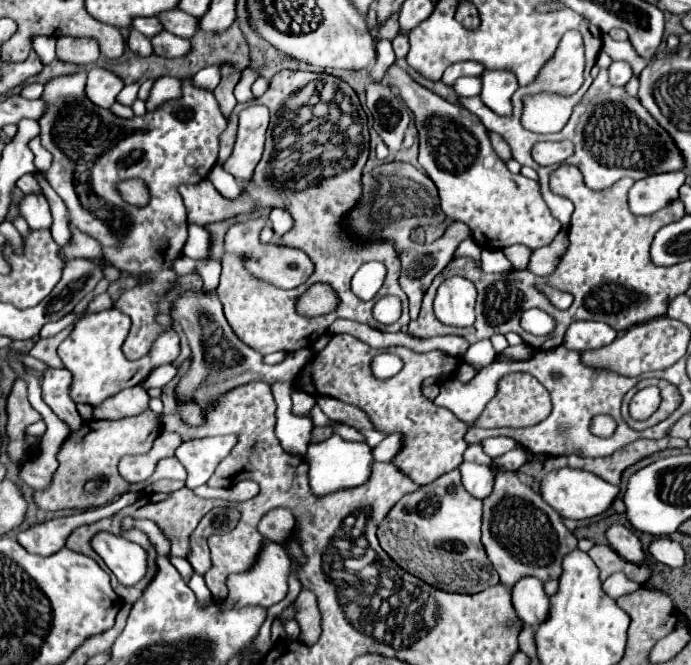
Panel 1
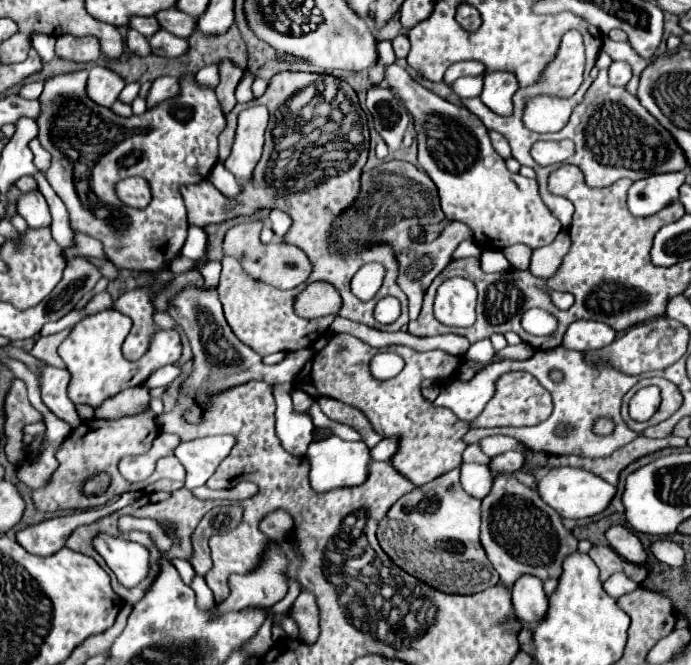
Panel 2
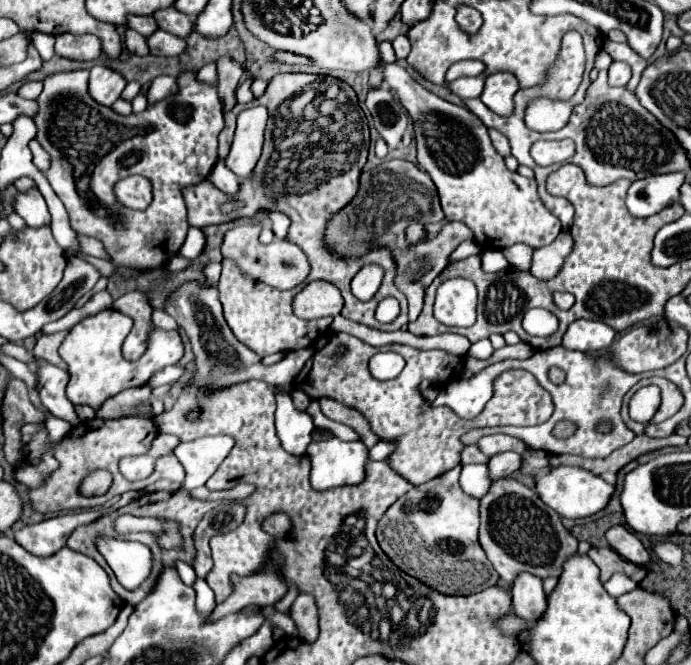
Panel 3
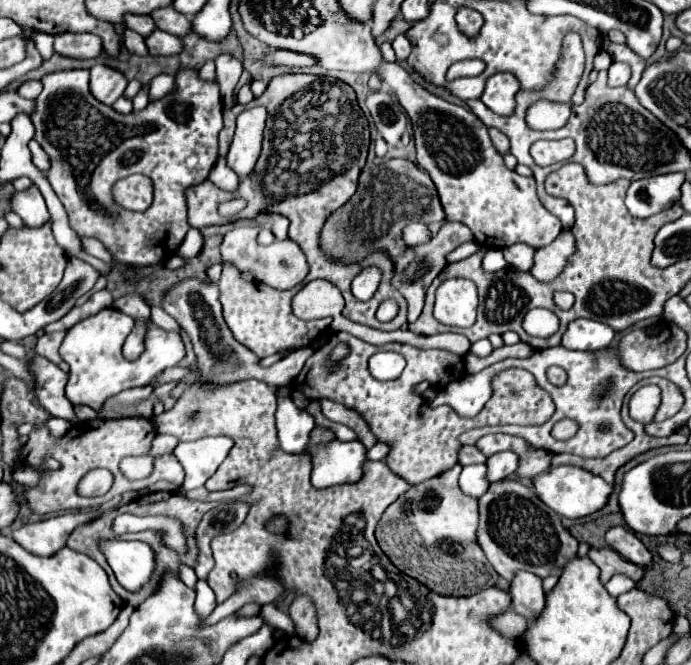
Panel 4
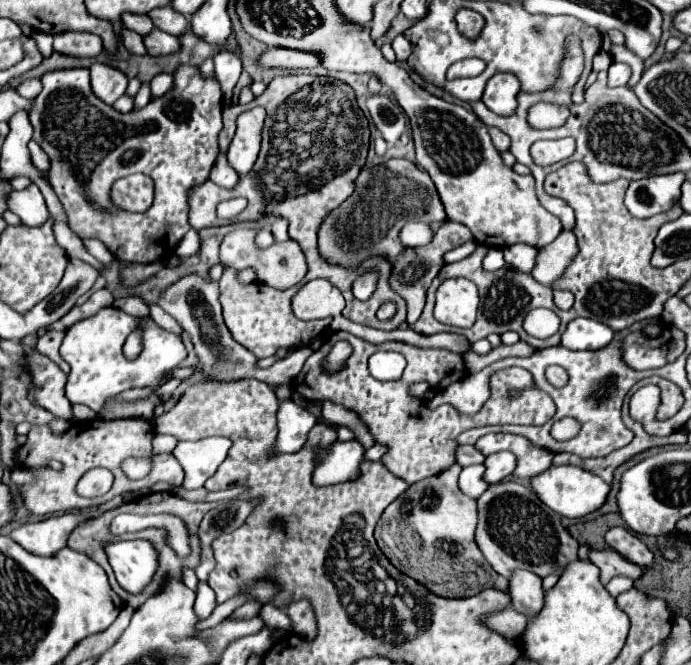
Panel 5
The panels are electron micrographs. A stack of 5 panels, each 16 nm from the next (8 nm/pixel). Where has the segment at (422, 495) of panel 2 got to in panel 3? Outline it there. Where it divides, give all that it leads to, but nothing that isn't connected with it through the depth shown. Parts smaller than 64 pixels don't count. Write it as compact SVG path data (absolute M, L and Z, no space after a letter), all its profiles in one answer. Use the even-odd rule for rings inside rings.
M460 466L452 468L452 472L444 472L444 476L438 476L436 480L428 480L420 486L414 486L386 510L376 530L378 544L386 550L386 556L402 572L414 576L416 580L428 584L432 590L442 592L446 596L460 596L460 594L470 596L482 592L484 588L496 586L498 582L498 574L494 572L494 568L490 566L488 558L484 556L478 544L478 500L462 492L458 476L460 476Z

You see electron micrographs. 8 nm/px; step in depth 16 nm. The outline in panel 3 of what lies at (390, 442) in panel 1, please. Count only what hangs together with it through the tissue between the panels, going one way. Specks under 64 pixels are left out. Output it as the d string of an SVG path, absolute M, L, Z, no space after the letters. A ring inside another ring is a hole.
M378 442L374 448L368 450L368 456L372 456L372 460L386 460L390 452L392 452L392 444Z

